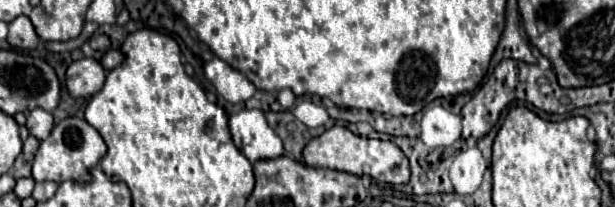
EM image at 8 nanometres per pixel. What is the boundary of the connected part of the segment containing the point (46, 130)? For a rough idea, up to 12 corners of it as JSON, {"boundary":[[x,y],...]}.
{"boundary":[[45,109],[27,113],[27,129],[43,141],[53,129],[51,113]]}

